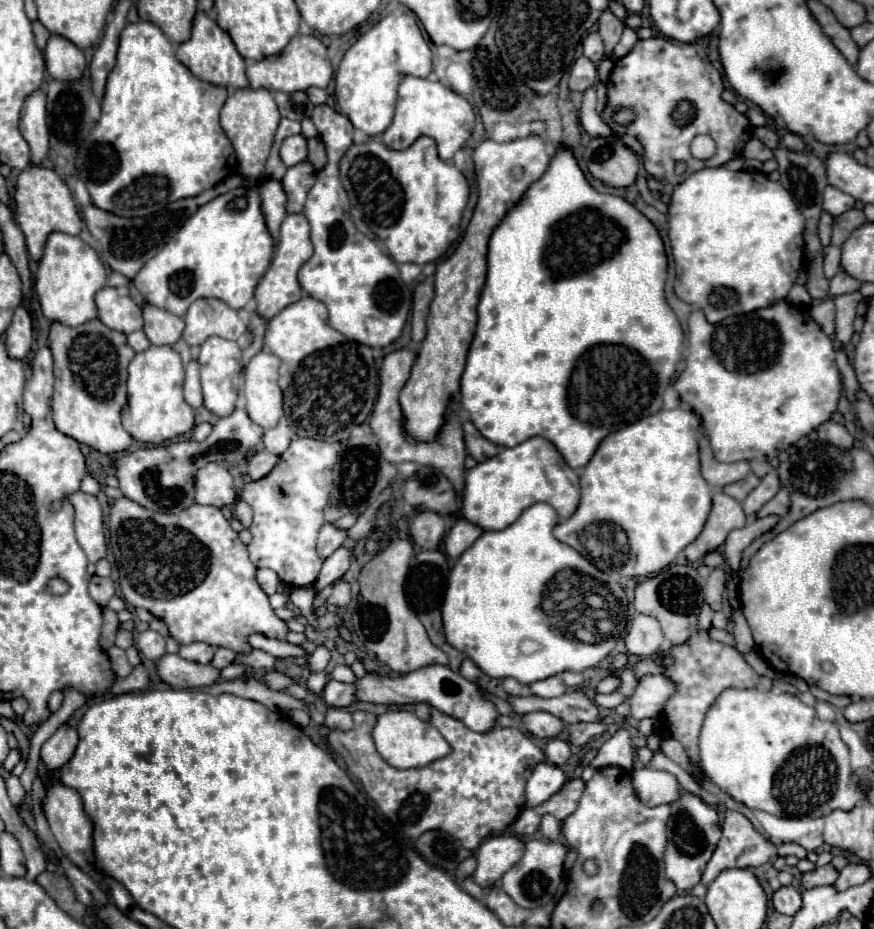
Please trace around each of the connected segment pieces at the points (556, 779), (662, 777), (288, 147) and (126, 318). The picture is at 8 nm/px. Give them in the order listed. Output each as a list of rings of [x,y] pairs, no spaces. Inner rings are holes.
[[[541,761],[535,765],[535,771],[531,775],[531,779],[527,781],[527,805],[539,805],[543,801],[547,801],[553,793],[557,793],[561,789],[561,785],[565,783],[565,773],[561,771],[561,767],[549,763],[549,761]]]
[[[643,767],[643,769],[635,769],[631,773],[631,779],[639,801],[647,807],[673,803],[683,793],[679,781],[669,771]]]
[[[291,135],[281,145],[281,161],[287,167],[301,163],[307,159],[307,139],[303,135]]]
[[[113,287],[99,289],[95,295],[95,303],[97,303],[97,317],[107,327],[121,333],[131,333],[143,327],[141,307],[135,305],[119,289]]]

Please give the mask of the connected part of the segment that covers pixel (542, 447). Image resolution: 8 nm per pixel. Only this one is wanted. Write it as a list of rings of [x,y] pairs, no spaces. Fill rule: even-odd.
[[[531,437],[511,449],[501,449],[495,457],[467,471],[461,517],[487,531],[499,531],[533,503],[549,503],[561,519],[575,513],[579,505],[579,473],[571,469],[555,445],[543,437]]]

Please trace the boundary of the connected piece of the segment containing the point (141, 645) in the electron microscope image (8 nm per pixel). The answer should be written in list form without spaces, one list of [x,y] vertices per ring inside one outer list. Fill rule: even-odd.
[[[143,631],[143,633],[137,633],[135,637],[135,647],[139,649],[139,653],[151,661],[157,661],[159,657],[165,655],[165,639],[155,633],[155,631]]]

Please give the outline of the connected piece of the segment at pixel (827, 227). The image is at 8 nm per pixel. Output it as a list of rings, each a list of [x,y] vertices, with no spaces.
[[[821,213],[821,219],[819,219],[819,239],[823,245],[829,245],[831,241],[831,225],[833,225],[833,217],[829,213]]]

